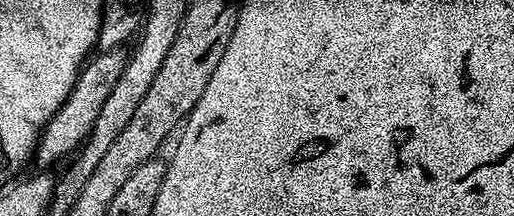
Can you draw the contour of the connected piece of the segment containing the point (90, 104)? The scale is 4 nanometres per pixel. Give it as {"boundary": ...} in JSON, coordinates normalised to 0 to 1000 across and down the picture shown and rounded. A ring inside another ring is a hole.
{"boundary":[[[237,222],[191,241],[154,324],[154,361],[138,407],[138,435],[115,509],[95,546],[91,583],[76,625],[76,667],[68,681],[64,727],[70,750],[76,741],[84,759],[80,769],[99,773],[91,764],[103,759],[105,745],[121,750],[160,671],[181,588],[181,565],[189,556],[189,528],[196,519],[206,449],[220,421],[228,366],[235,366],[235,329],[243,329],[249,250],[239,241]]]}

